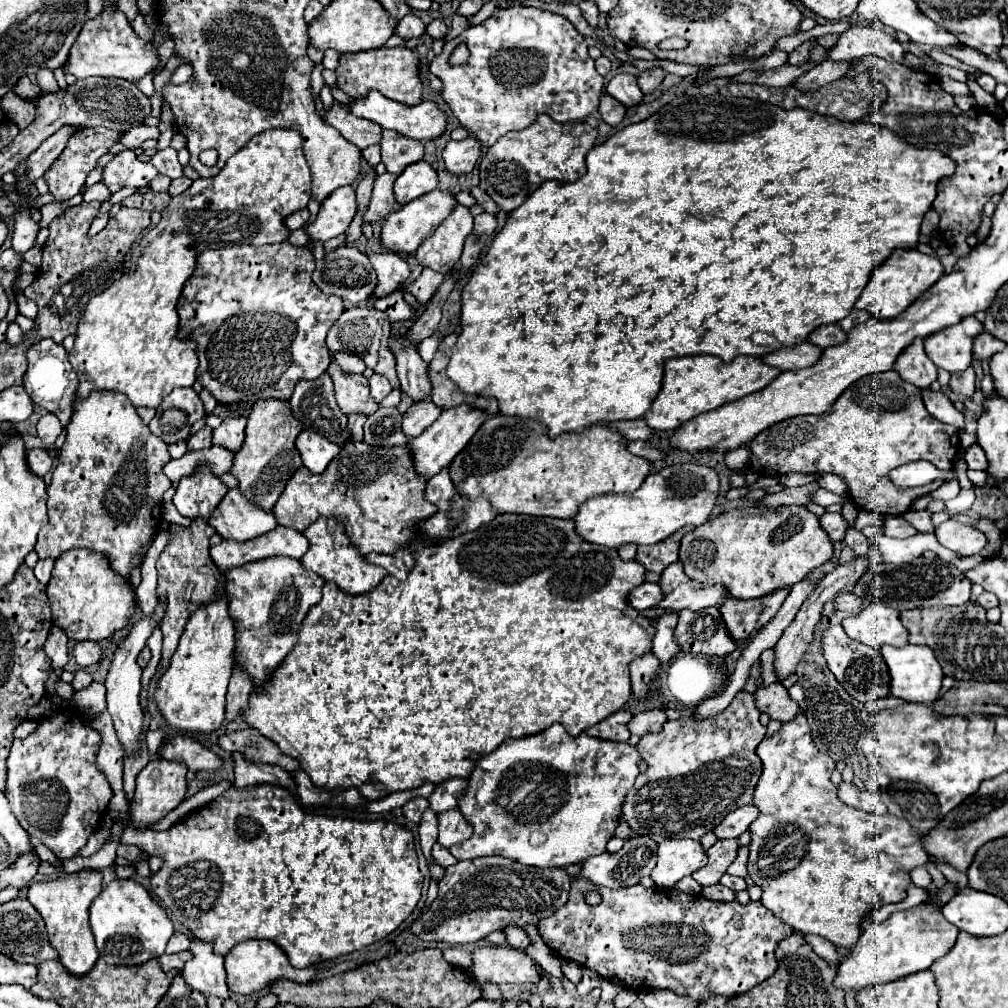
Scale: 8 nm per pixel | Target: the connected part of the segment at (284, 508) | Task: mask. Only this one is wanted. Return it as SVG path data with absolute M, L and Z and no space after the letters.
M364 442L342 446L340 454L322 474L312 474L300 466L274 506L280 526L304 532L320 516L338 518L346 536L364 556L368 552L392 554L406 542L414 542L412 526L436 512L436 506L424 500L424 478L418 478L406 446L374 448Z

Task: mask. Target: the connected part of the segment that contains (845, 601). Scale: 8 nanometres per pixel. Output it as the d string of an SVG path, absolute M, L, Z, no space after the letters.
M846 590L840 592L840 594L834 598L836 610L842 610L842 612L858 612L858 610L862 608L862 604L864 604L862 598L858 598L856 594L846 592Z

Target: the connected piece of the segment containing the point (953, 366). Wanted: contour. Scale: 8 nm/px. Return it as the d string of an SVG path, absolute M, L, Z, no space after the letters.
M964 318L962 322L940 330L924 340L928 358L942 370L962 372L972 364L972 340L982 332L982 324L976 318Z

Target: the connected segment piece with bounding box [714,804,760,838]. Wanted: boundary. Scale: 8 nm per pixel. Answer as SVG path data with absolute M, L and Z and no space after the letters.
M748 804L742 806L740 810L734 810L732 814L728 814L728 818L724 818L716 828L714 834L718 838L736 838L740 836L744 830L750 828L750 824L760 816L760 810L756 810L756 806Z

